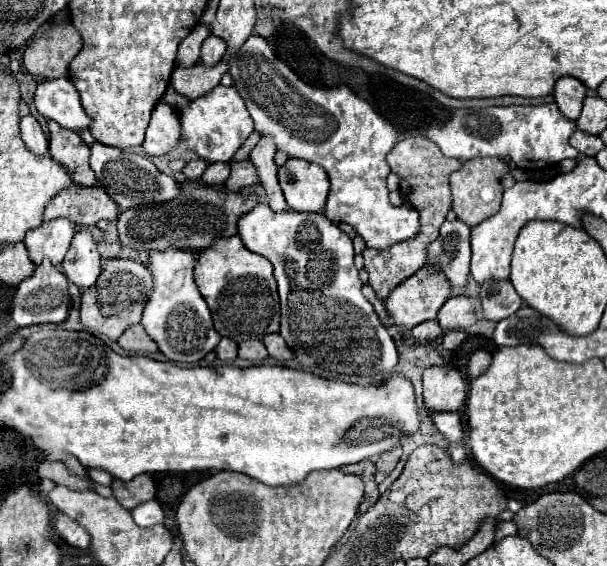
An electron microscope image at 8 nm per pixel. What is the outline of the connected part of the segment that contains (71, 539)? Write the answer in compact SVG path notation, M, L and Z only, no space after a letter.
M58 514L54 520L54 530L58 536L62 536L70 546L76 548L88 548L90 546L90 534L82 530L80 524L70 520L66 514Z

